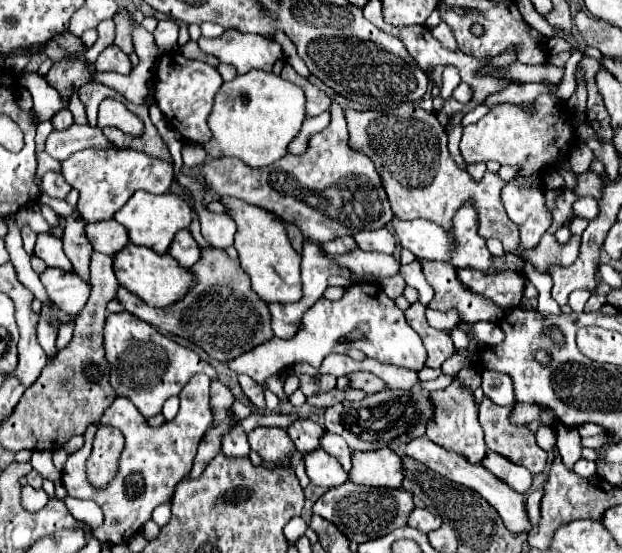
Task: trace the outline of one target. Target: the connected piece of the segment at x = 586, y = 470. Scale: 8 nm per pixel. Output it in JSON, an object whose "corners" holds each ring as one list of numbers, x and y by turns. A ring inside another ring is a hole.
{"corners":[[579,459,579,461,575,463,573,471,575,471,577,475,581,475,581,477,591,477,591,475,595,475,597,467,595,467,595,463,593,463,593,461,587,461,587,459]]}

